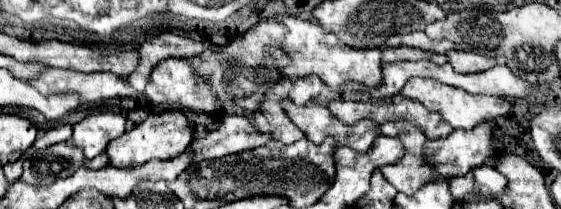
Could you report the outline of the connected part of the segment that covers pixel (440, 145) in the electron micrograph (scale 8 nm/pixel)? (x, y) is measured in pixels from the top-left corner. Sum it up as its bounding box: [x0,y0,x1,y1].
[425,121,493,175]

